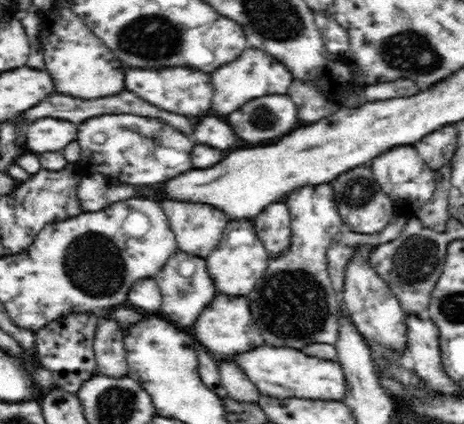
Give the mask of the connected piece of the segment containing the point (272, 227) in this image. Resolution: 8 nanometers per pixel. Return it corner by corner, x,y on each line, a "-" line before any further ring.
284,200
265,207
253,218
254,229
270,255
282,256
293,243
291,217

